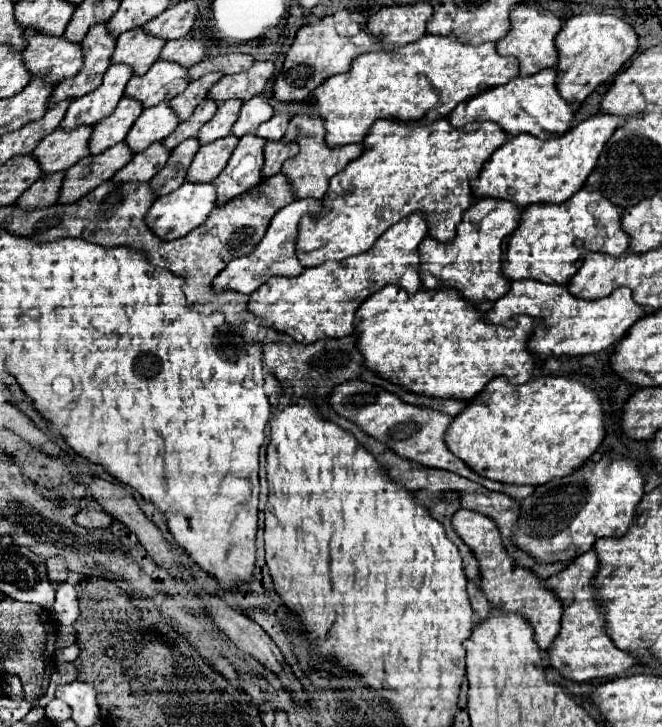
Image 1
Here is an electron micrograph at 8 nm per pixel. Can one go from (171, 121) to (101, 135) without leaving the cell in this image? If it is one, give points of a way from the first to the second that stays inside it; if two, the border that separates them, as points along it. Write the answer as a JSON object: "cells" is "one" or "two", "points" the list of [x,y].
{"cells":"two","points":[[124,142],[126,135],[130,132],[136,119],[142,114],[143,109]]}

